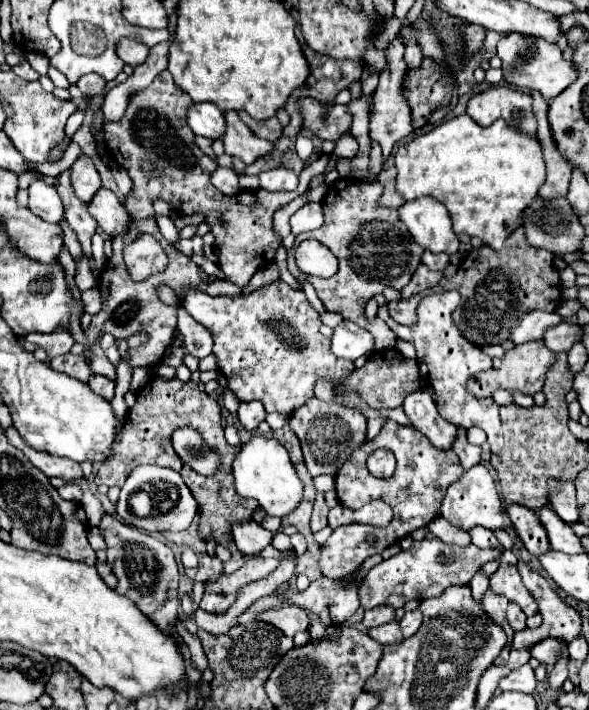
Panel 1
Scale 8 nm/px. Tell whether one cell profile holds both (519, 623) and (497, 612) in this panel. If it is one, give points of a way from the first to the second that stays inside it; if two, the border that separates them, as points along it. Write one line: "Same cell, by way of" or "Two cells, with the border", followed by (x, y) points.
Two cells, with the border (510, 602), (510, 605), (507, 607), (506, 610), (506, 616), (507, 621), (509, 621), (509, 625), (511, 625), (511, 627), (516, 632)

